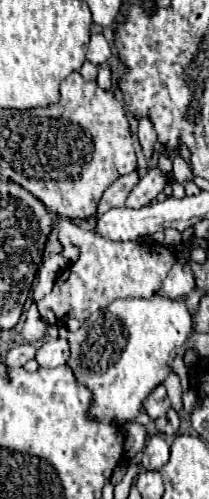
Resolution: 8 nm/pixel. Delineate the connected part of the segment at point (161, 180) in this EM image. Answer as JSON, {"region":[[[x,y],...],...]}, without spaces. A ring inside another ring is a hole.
{"region":[[[160,167],[148,169],[148,173],[140,179],[140,183],[130,191],[130,195],[126,199],[126,207],[132,207],[132,209],[146,207],[158,193],[164,191],[168,181],[174,181],[172,171],[164,173]]]}

